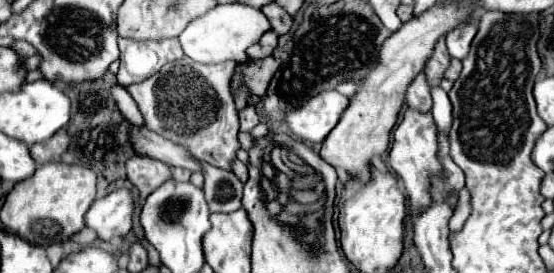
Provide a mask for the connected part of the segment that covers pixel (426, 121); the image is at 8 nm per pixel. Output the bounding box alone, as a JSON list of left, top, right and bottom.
[388,108,440,216]

